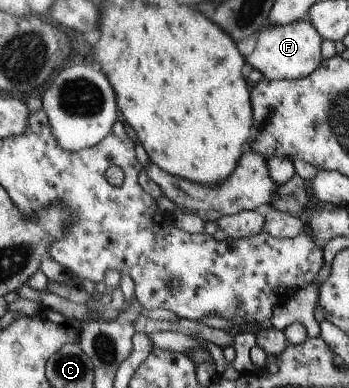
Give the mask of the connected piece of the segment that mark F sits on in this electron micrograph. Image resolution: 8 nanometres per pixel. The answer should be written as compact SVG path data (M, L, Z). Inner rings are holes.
M305 21L284 26L263 27L255 43L255 49L247 61L261 71L263 77L272 80L298 80L313 74L321 63L321 36L314 25Z

